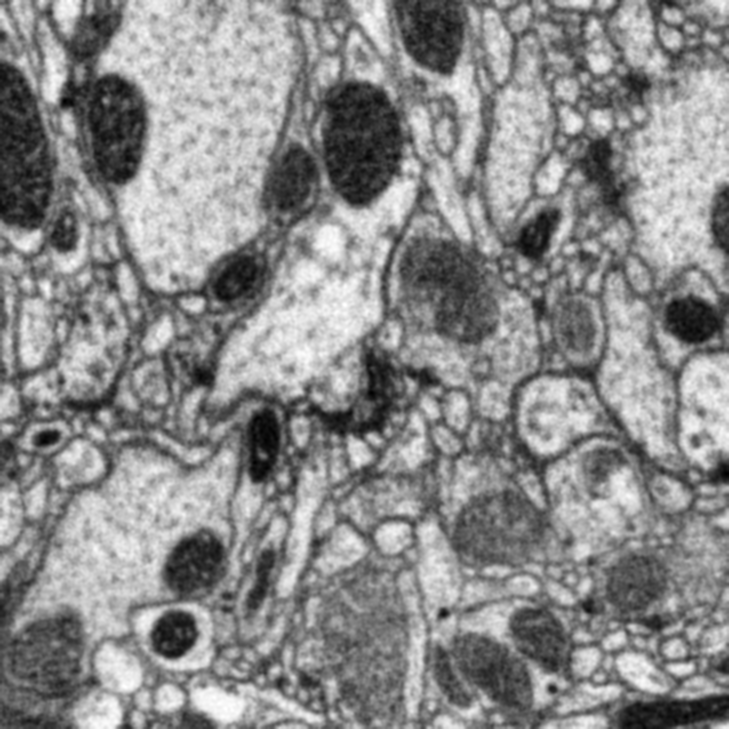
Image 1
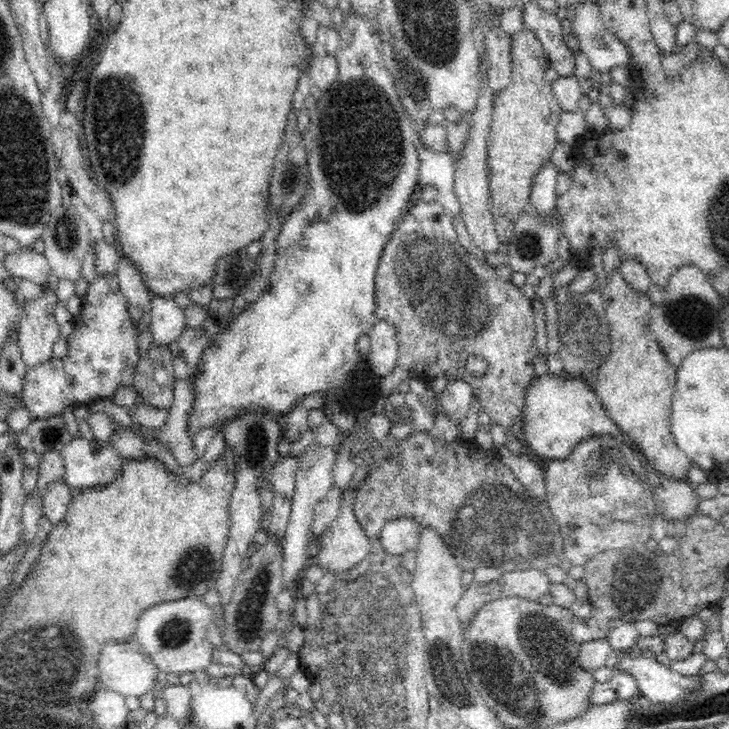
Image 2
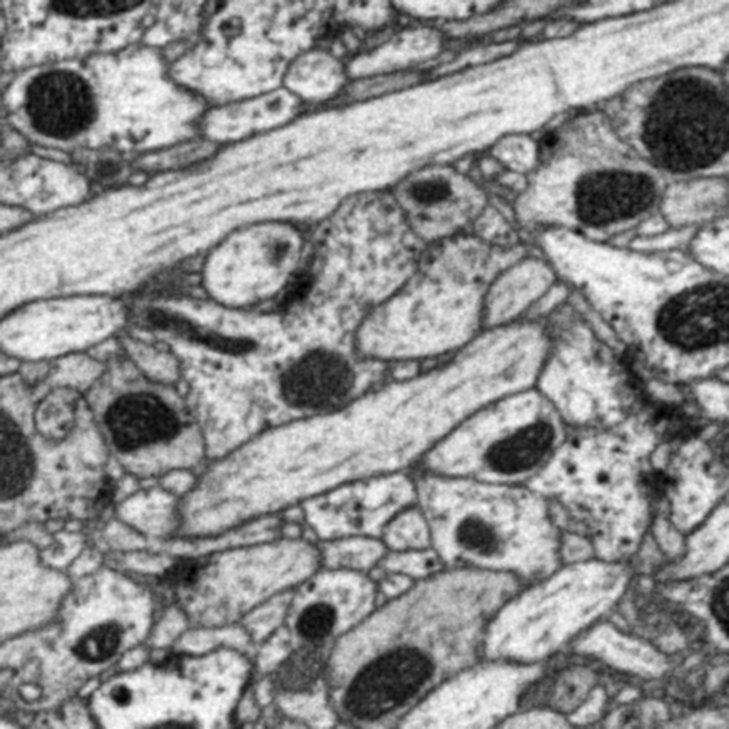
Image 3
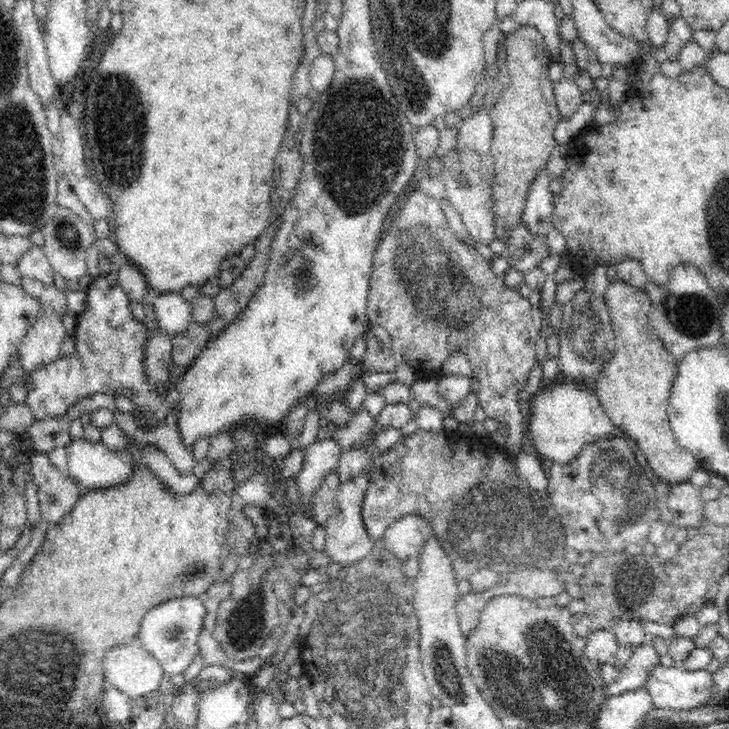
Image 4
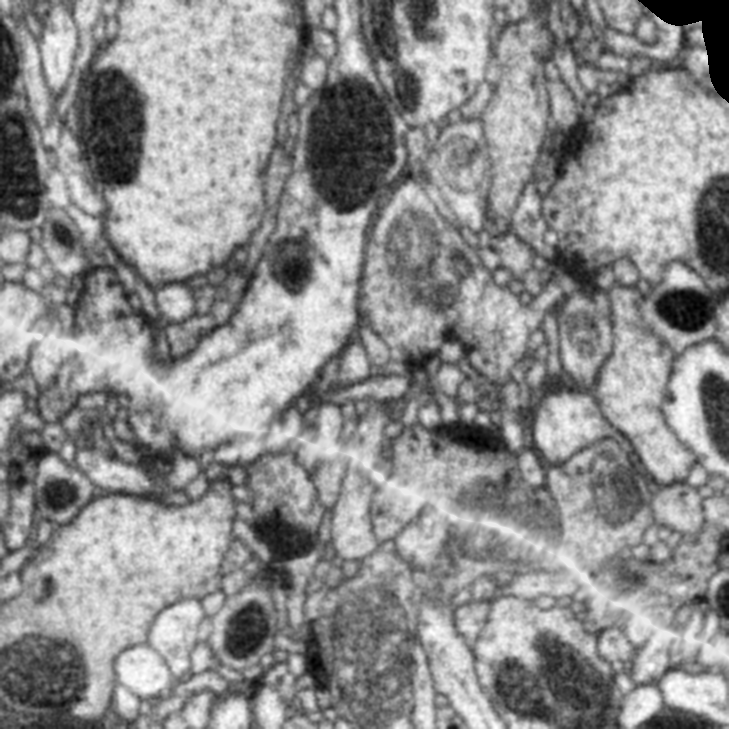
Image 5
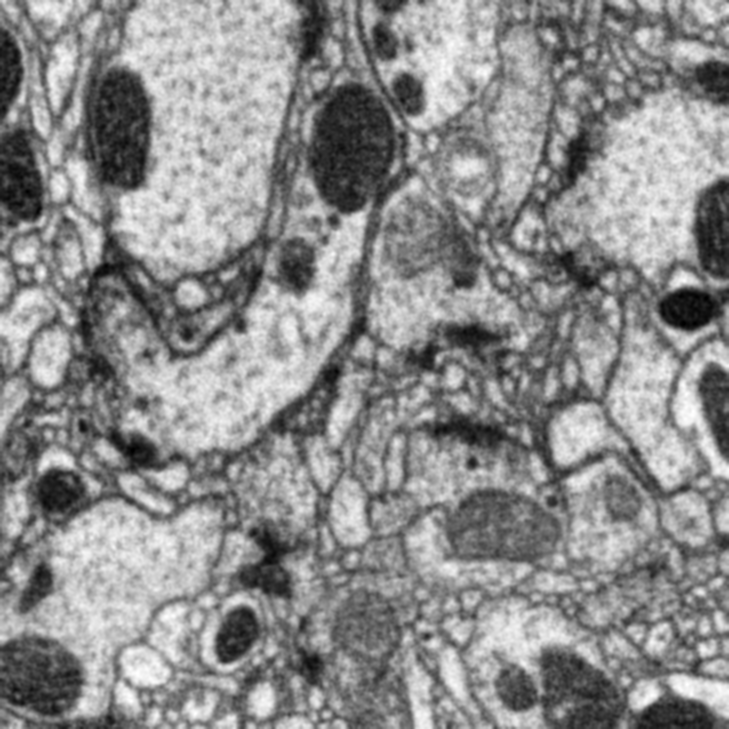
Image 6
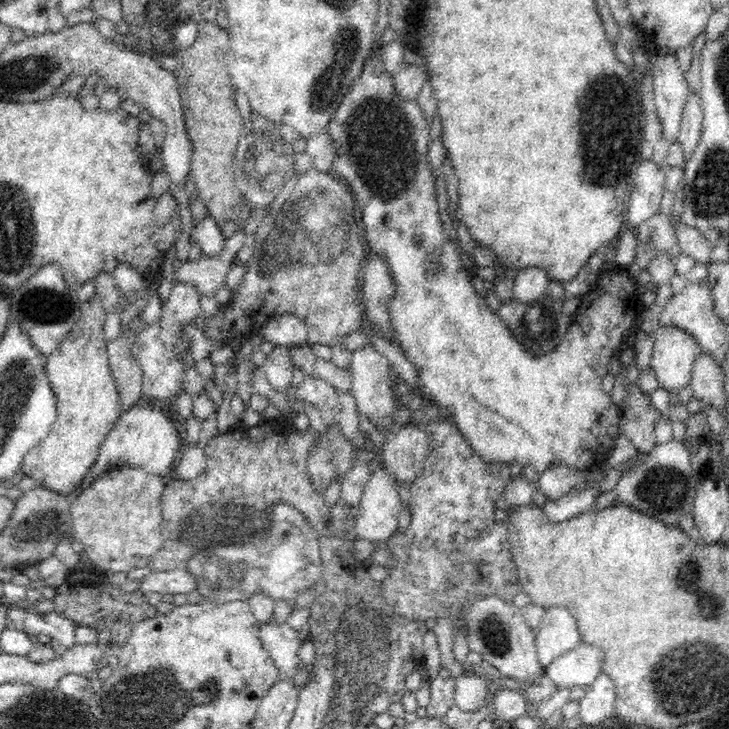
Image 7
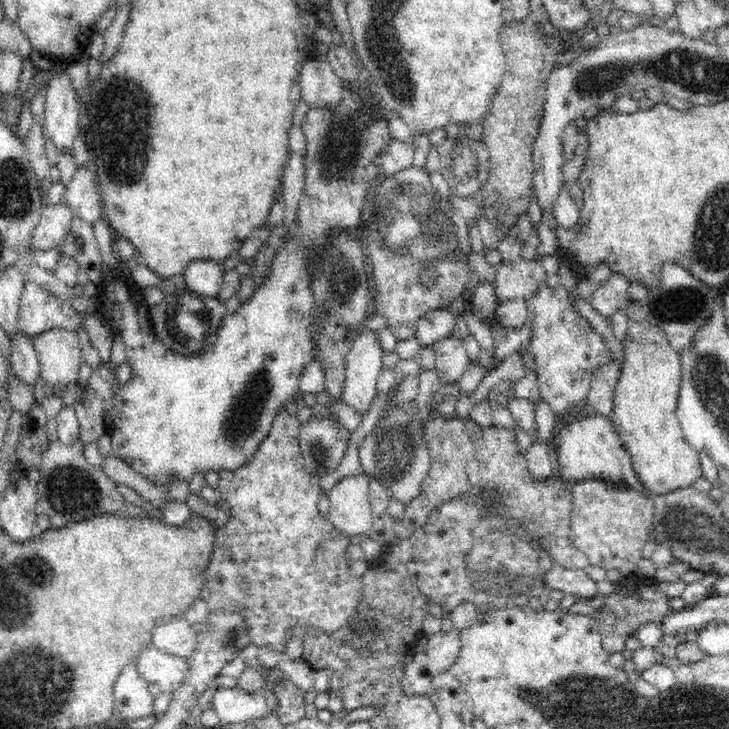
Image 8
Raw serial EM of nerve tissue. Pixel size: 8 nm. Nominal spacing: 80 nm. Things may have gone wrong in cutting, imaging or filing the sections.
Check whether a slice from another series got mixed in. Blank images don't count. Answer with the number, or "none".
3

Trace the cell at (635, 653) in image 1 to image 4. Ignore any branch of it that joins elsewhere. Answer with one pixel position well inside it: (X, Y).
(669, 687)

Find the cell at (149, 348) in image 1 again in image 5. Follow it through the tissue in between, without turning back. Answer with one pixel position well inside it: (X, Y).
(174, 304)

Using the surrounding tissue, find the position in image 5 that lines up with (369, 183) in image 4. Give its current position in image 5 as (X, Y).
(364, 181)

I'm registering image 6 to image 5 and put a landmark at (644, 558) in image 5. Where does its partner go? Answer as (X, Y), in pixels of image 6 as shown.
(649, 560)

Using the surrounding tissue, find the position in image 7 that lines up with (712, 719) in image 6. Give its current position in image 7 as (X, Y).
(16, 719)

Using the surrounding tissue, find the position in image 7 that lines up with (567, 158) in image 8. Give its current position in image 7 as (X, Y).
(161, 158)

